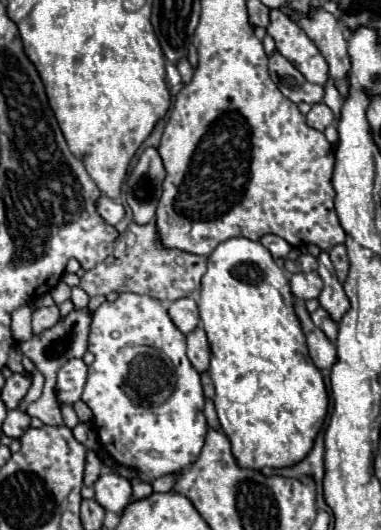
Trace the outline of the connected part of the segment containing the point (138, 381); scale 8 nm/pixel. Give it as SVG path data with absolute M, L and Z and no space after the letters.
M123 293L113 303L105 301L95 311L91 321L89 351L95 355L95 361L89 367L89 377L81 399L93 411L93 425L99 441L109 451L113 461L139 471L149 481L193 465L205 443L205 397L199 373L189 363L185 347L185 335L175 327L163 303L149 295Z

